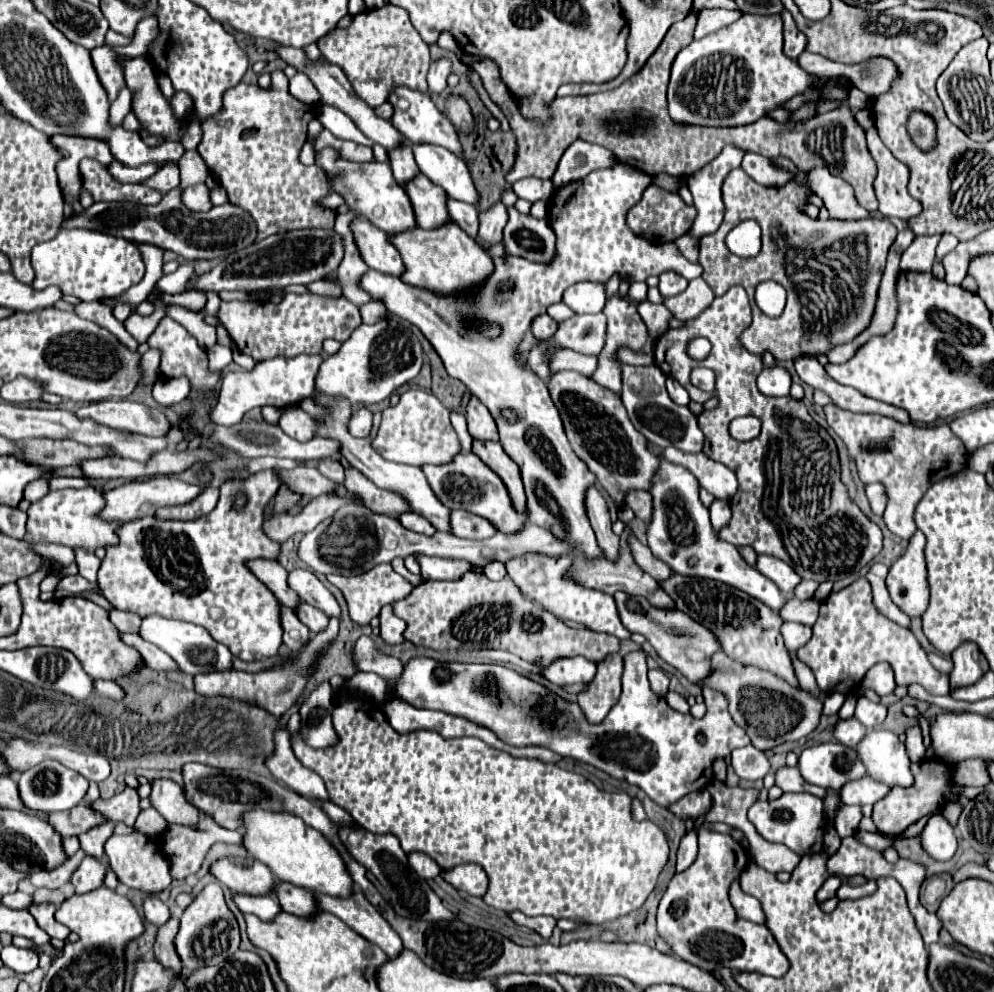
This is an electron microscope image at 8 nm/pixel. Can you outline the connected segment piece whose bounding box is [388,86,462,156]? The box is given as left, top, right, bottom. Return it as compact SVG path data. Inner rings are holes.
M396 86L396 90L392 90L392 94L388 96L388 102L394 108L394 116L392 116L392 126L396 126L396 130L400 130L400 134L404 134L404 138L408 138L410 142L428 142L428 144L438 144L444 146L448 150L452 150L454 154L460 156L462 148L458 142L458 134L454 130L454 126L450 124L450 120L436 108L436 104L432 102L432 98L426 92L418 92L412 90L408 86Z

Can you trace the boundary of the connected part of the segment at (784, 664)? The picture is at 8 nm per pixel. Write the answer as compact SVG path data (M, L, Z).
M672 572L672 578L668 578L666 582L658 582L658 584L674 600L678 610L686 612L690 618L704 624L718 636L722 650L730 658L734 658L736 662L746 664L746 666L752 664L762 670L768 670L768 672L784 678L792 686L798 686L798 680L792 670L790 654L788 654L782 634L780 634L780 626L784 620L774 610L770 610L756 598L742 594L740 590L726 586L722 582L712 582L710 578L684 578L684 576Z

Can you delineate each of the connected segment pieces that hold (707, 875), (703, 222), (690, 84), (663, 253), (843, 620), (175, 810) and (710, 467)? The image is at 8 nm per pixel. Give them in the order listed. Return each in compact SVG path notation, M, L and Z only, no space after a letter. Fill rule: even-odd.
M702 828L698 832L698 854L694 864L684 870L682 874L676 874L666 894L662 896L660 908L658 908L658 932L666 940L666 944L672 948L676 956L682 960L698 966L698 968L720 968L726 966L730 970L750 970L760 972L766 976L784 976L788 972L788 958L782 954L778 942L774 940L772 932L764 924L754 924L748 920L742 920L736 916L736 910L732 910L732 904L728 900L728 888L732 880L736 880L744 868L748 866L746 850L730 835Z
M726 146L712 162L708 162L702 170L688 176L688 188L694 196L694 206L698 210L696 222L690 230L694 238L702 238L704 234L712 234L718 230L724 218L724 202L722 202L722 184L728 172L740 166L744 150L736 146Z
M744 14L734 24L708 34L702 40L694 40L678 52L672 64L672 76L668 84L668 108L670 118L678 126L744 126L762 118L768 110L778 108L782 102L804 94L812 86L812 76L804 72L796 60L782 52L782 18Z
M618 162L612 168L596 170L582 180L554 190L548 200L548 218L552 228L558 230L558 242L554 260L548 264L528 262L526 258L516 256L492 258L494 272L480 286L446 296L432 294L432 290L418 286L408 286L400 278L380 274L376 270L368 270L360 286L368 290L372 300L380 300L390 314L418 326L442 358L446 372L460 382L462 362L518 362L518 344L532 320L538 314L544 314L550 304L560 302L564 290L576 282L590 280L606 284L614 274L618 274L620 292L628 294L632 282L644 282L648 276L660 276L666 270L682 274L688 280L702 274L702 266L688 262L674 242L652 244L628 228L626 212L642 198L642 190L650 182L652 176L646 172ZM476 322L498 324L502 332L498 338L486 338L476 332Z
M858 578L840 592L832 592L822 602L820 616L812 630L812 640L798 650L798 658L812 670L818 690L824 696L836 690L842 694L844 690L856 690L866 672L878 662L888 662L892 666L898 686L910 686L916 682L930 694L948 694L948 676L930 664L928 654L914 634L874 608L872 588L866 578Z
M168 778L152 782L150 804L156 808L168 824L196 824L198 810L190 806L182 794L182 788Z
M666 448L666 458L676 464L684 464L700 482L702 488L706 488L714 498L730 500L738 490L738 480L732 470L728 470L724 464L710 460L706 454L688 454L676 448Z

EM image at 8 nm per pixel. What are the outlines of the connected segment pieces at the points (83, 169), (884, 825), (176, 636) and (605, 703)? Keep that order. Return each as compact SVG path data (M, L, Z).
M84 158L80 162L80 174L84 188L94 196L94 200L160 200L162 194L148 186L136 184L118 184L108 174L108 168L96 160Z
M922 760L922 762L912 764L912 772L914 772L916 782L910 788L892 788L892 792L884 800L880 800L878 804L874 804L872 820L878 826L878 830L884 832L884 834L904 834L904 830L910 824L914 824L916 820L920 820L922 816L940 812L946 802L958 800L950 792L952 778L950 778L950 768L944 762L940 762L940 760L924 762Z
M158 614L146 616L142 620L140 626L140 636L152 644L156 644L160 650L164 650L172 660L176 660L178 668L186 674L202 674L202 672L212 672L212 670L228 670L232 668L232 654L224 644L218 644L216 640L212 640L212 636L196 626L196 624L188 624L188 622L178 622L178 620L166 620Z
M610 654L598 662L598 674L588 684L588 690L578 698L578 706L584 710L584 716L591 724L600 723L610 708L618 702L622 692L622 670L624 660L620 654Z

